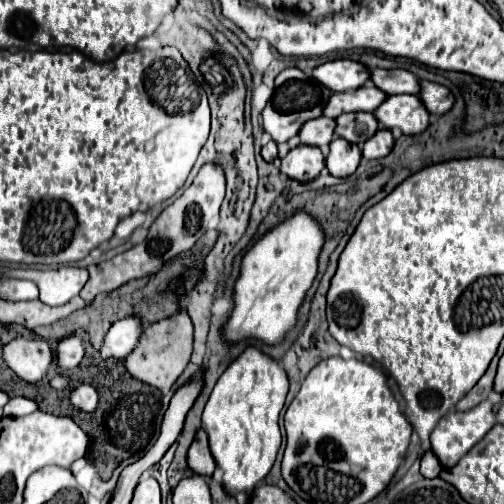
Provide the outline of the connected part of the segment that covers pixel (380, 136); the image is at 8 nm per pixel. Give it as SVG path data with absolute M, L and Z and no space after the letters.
M378 128L378 132L368 138L364 142L364 148L362 148L362 156L368 158L368 160L374 160L374 158L384 158L394 146L394 138L392 138L392 132L386 130L386 128Z

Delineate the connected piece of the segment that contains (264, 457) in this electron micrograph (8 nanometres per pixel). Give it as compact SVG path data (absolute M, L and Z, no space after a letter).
M252 346L242 356L238 356L216 382L202 414L202 426L208 432L210 452L216 462L216 468L222 470L222 488L228 496L236 496L238 492L250 494L256 488L256 484L264 480L266 474L270 472L276 454L280 450L278 418L280 410L284 408L286 392L288 392L288 376L284 376L282 366Z

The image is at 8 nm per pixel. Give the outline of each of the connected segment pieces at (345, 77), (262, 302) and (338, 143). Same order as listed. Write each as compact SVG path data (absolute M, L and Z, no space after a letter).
M332 60L314 68L312 78L324 84L332 92L346 92L360 88L370 76L370 70L360 62L352 60Z
M296 212L262 234L242 256L240 276L232 294L234 308L222 326L222 338L228 344L238 344L248 338L260 340L268 346L280 344L298 322L298 310L318 274L322 246L324 228L308 212Z
M334 138L330 148L328 148L328 156L326 156L326 168L330 170L332 176L338 178L346 178L350 176L358 164L360 164L360 148L348 144L346 140Z

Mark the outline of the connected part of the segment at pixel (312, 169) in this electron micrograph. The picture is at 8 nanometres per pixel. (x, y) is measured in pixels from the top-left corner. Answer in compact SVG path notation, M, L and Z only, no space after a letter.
M296 146L280 160L280 172L298 182L314 180L324 168L324 154L316 146Z

